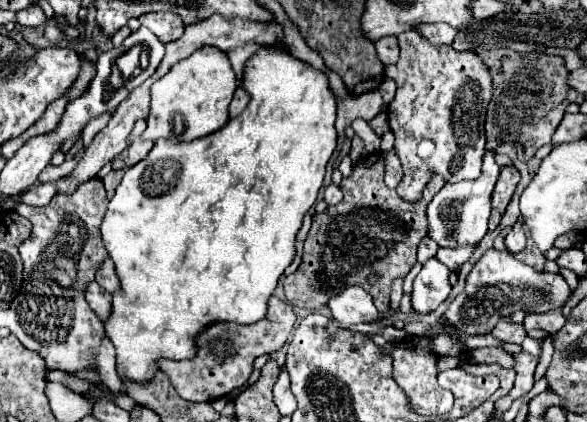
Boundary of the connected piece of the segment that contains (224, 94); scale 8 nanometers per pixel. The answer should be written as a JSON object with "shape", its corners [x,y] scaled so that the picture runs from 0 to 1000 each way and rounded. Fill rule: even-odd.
{"shape":[[[365,109],[341,114],[324,137],[296,152],[290,171],[259,204],[252,299],[242,313],[242,332],[330,332],[354,322],[388,289],[388,246],[402,209],[402,175],[388,133]]]}

